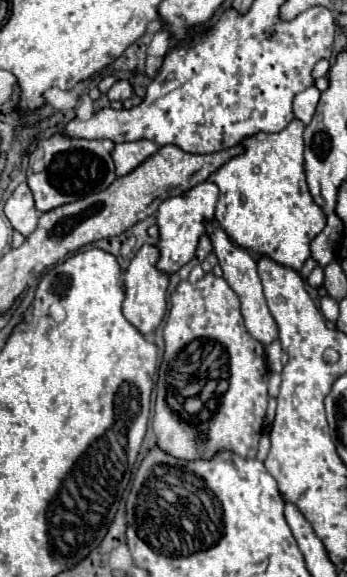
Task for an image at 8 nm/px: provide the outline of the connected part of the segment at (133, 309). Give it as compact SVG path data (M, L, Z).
M144 244L136 256L132 258L128 270L124 272L124 316L130 324L134 324L142 334L150 334L162 322L166 312L166 290L168 290L168 274L156 268L160 250L154 244Z

